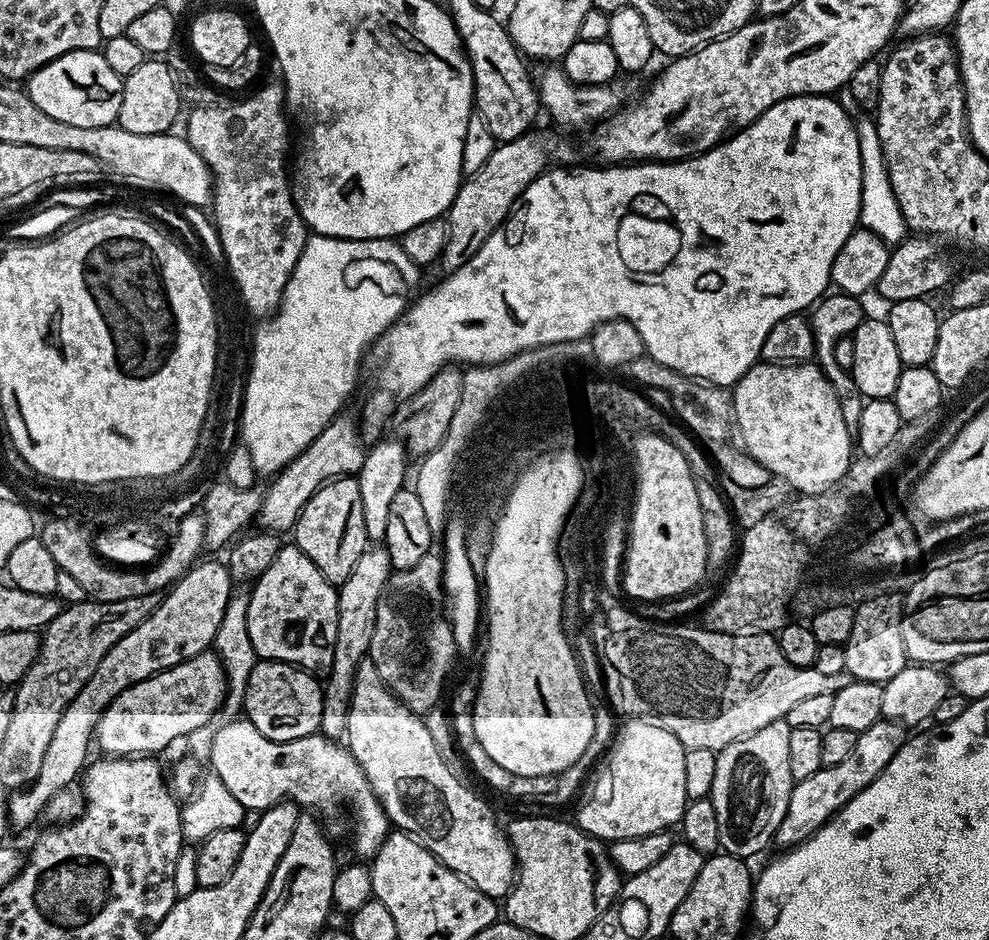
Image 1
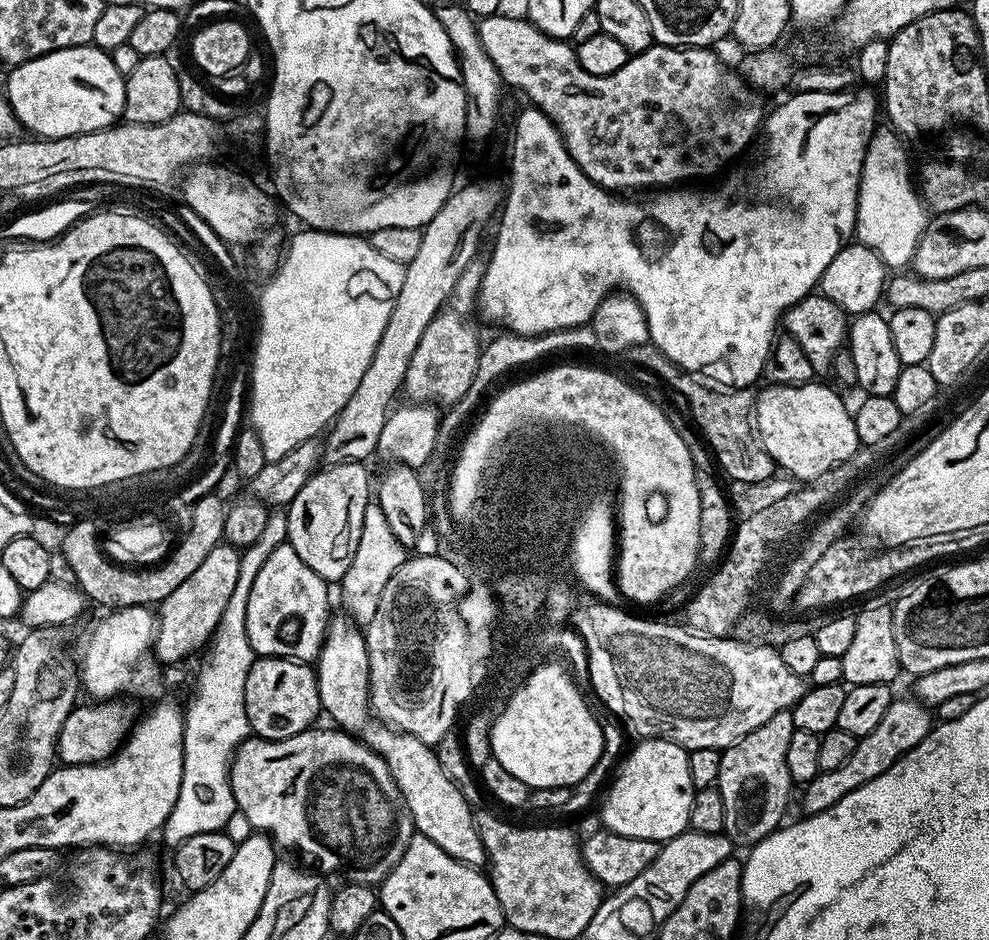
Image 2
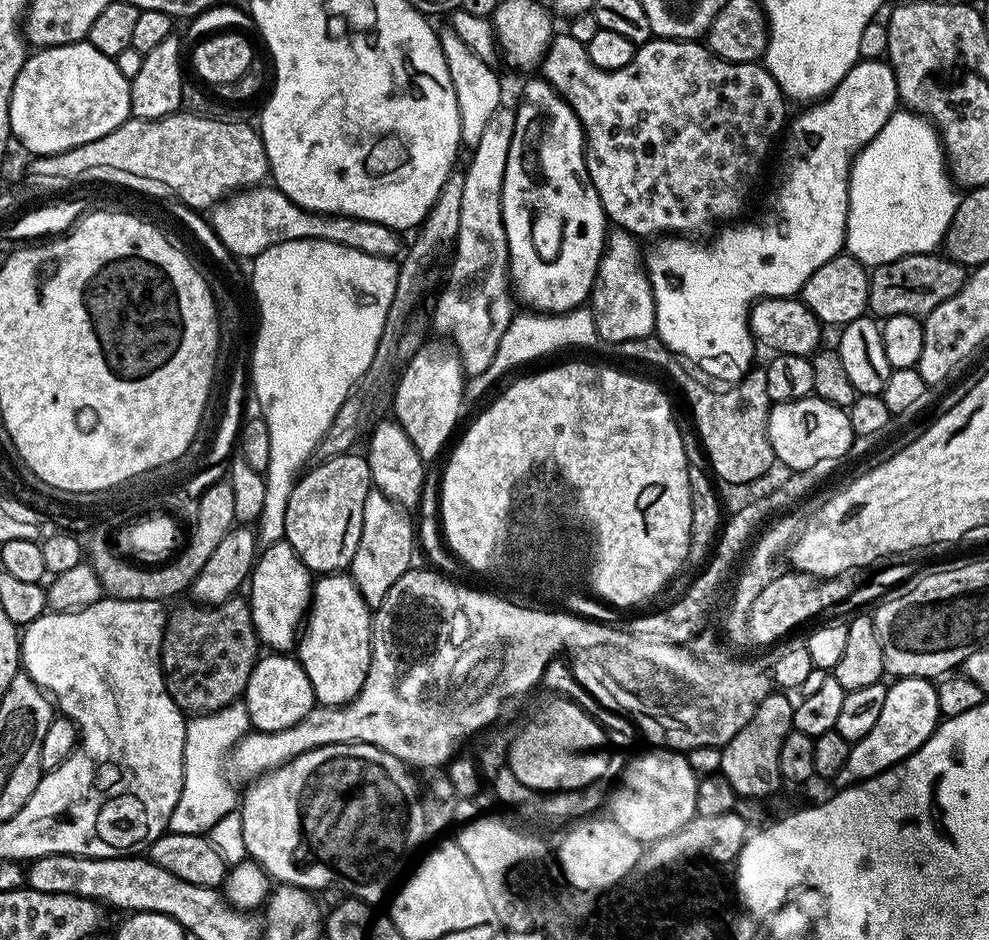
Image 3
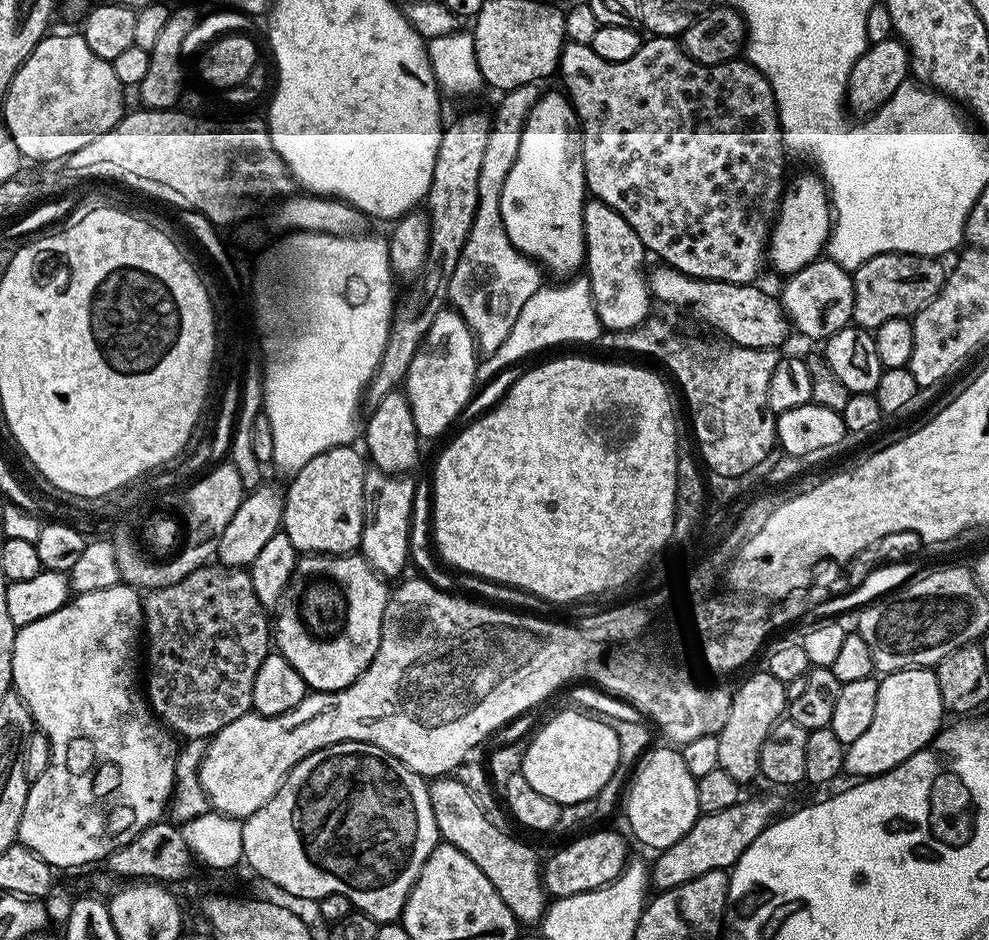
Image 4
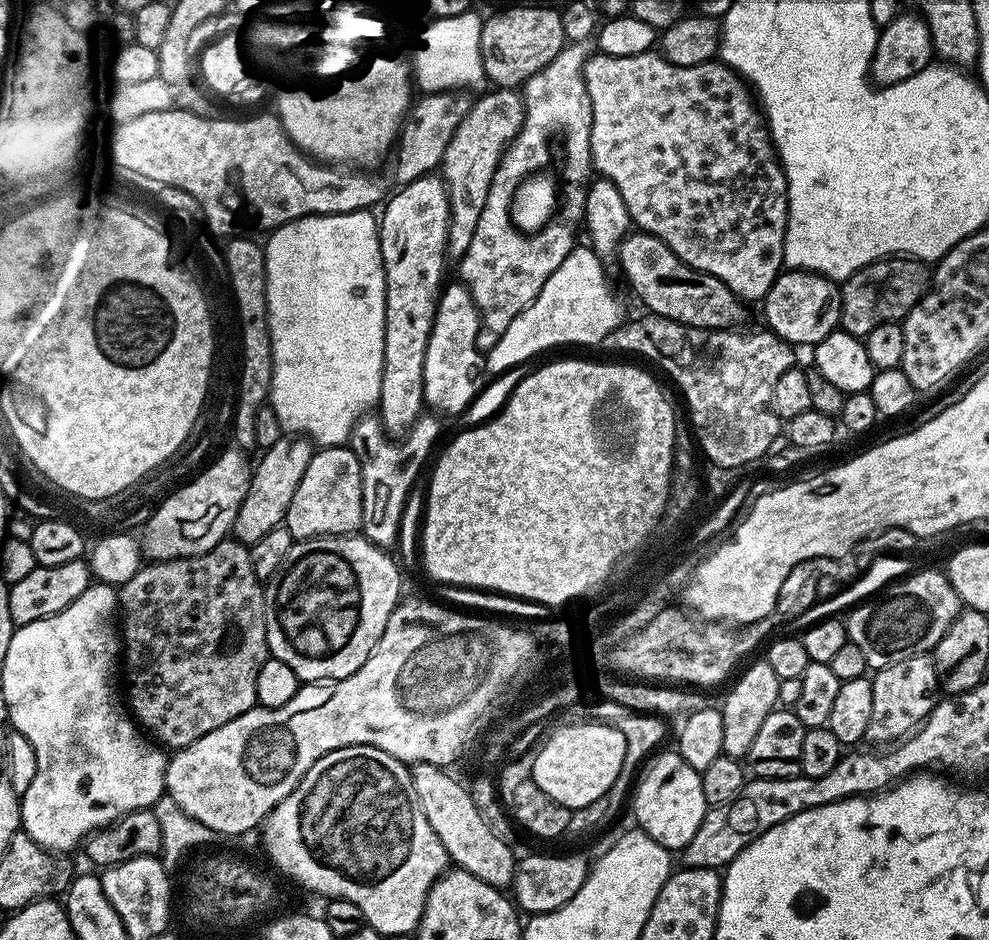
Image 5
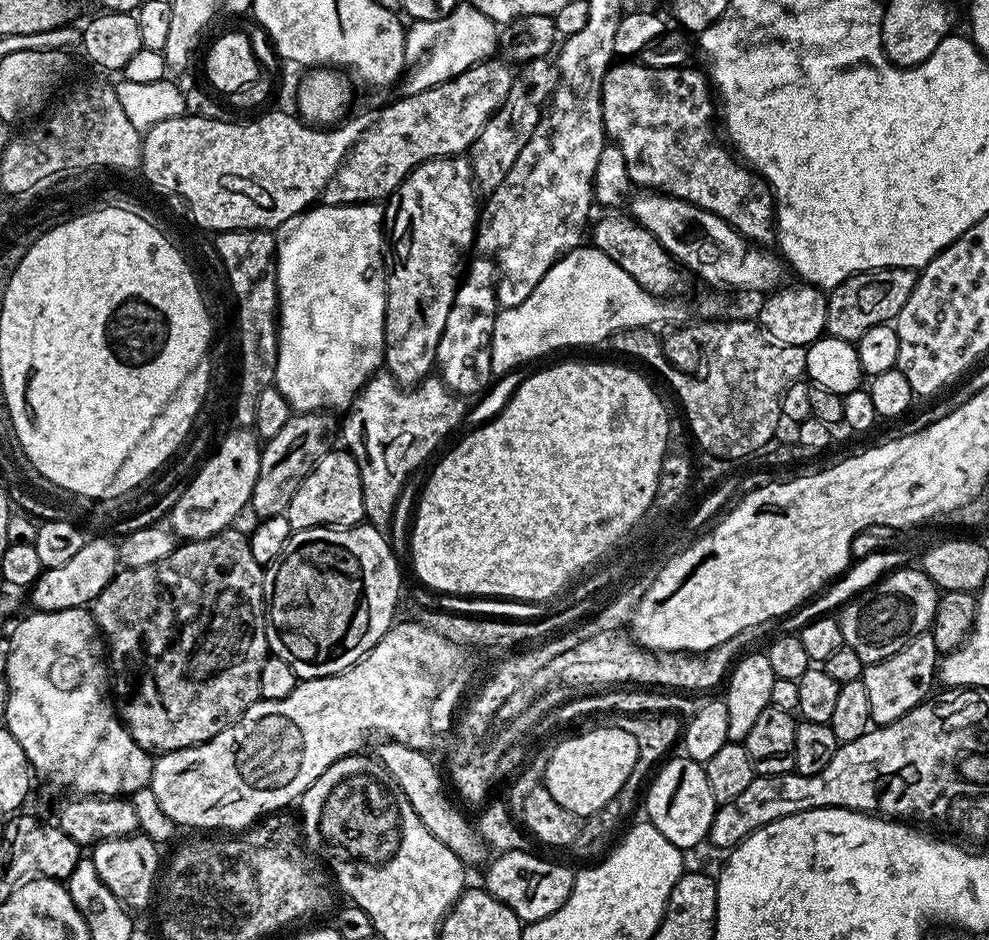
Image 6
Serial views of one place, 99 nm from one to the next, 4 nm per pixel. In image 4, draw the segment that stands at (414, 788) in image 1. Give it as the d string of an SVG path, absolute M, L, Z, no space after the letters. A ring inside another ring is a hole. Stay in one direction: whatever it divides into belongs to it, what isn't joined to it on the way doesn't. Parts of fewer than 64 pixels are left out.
M304 554L299 557L292 571L292 577L288 579L288 585L284 587L284 593L280 595L280 600L276 603L274 609L274 644L278 647L279 655L286 658L286 662L290 662L290 666L294 666L294 670L298 670L298 674L302 674L302 678L308 683L309 689L314 692L340 692L346 686L350 686L360 673L364 672L370 666L370 662L374 658L374 654L378 650L378 642L380 641L380 631L382 630L382 614L386 610L386 602L390 595L390 588L385 577L368 565L364 557L359 554L345 554L342 556L326 556L323 554Z

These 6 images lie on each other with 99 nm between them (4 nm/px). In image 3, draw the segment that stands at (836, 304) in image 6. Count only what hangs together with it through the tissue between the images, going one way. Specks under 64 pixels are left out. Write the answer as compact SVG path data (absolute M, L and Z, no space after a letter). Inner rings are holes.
M919 252L898 258L889 264L880 264L871 269L868 281L868 312L876 318L887 318L894 314L910 314L921 318L928 315L934 306L954 298L958 290L968 281L969 269L957 260L936 252Z

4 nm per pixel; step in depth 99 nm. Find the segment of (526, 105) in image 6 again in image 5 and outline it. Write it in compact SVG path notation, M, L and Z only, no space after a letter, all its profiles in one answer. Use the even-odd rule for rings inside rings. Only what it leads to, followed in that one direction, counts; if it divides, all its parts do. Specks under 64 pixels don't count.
M497 87L490 91L485 96L475 97L466 118L462 118L458 130L454 130L454 138L450 138L450 146L446 146L446 154L438 169L448 187L450 222L447 259L452 262L458 262L466 250L470 250L474 230L478 230L478 222L486 206L486 194L490 194L490 182L494 182L494 172L498 170L498 162L524 125L523 95L515 88Z

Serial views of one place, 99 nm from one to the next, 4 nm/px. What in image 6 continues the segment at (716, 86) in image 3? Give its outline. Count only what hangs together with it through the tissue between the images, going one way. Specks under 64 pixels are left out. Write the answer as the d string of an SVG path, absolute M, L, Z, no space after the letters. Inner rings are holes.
M616 62L608 69L602 82L602 118L604 119L604 130L607 139L622 150L622 158L626 158L626 170L628 179L637 189L651 190L666 196L673 196L678 200L685 200L718 218L725 220L738 234L742 234L744 239L757 245L769 246L775 245L776 238L776 210L772 199L772 190L768 187L767 180L758 179L757 173L743 163L734 159L733 153L726 147L725 141L718 135L718 128L712 123L718 120L718 104L714 99L714 89L705 73L699 67L685 66L683 68L667 68L666 70L654 70L650 66L642 66L638 62Z

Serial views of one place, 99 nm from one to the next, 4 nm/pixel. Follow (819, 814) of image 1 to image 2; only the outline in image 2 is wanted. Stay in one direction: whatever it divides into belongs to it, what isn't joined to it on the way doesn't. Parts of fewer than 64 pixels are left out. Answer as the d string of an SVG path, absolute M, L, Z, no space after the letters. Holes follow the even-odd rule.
M915 698L893 699L890 710L886 710L886 714L882 714L882 722L878 722L878 726L874 730L870 730L870 734L857 739L854 754L850 754L846 763L838 766L838 770L821 771L808 784L803 785L805 808L803 811L811 814L830 810L830 806L842 802L842 798L846 798L846 794L858 790L858 786L866 786L866 782L870 782L874 778L878 778L878 774L890 770L890 766L894 766L894 762L898 762L898 758L902 758L910 750L914 750L914 746L918 746L918 742L922 742L922 738L926 738L933 727L933 713L919 700Z

